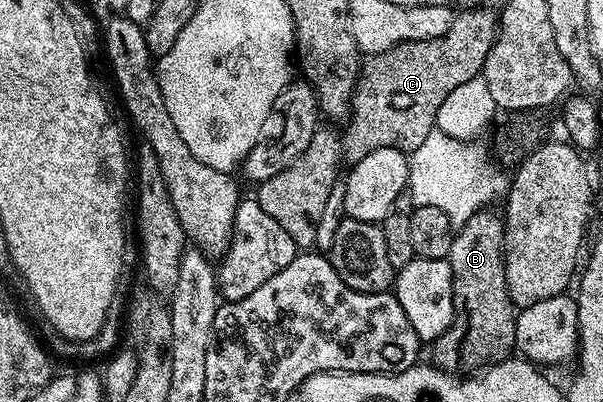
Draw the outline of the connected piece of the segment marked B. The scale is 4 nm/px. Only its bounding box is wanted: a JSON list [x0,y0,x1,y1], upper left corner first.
[433,209,516,373]

